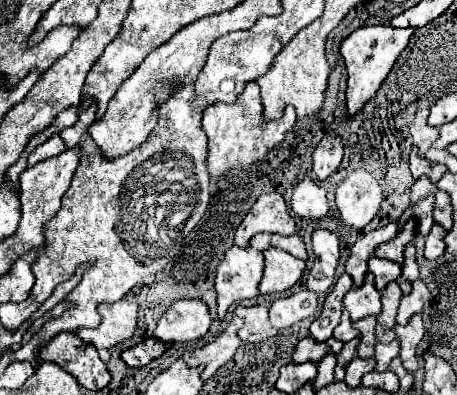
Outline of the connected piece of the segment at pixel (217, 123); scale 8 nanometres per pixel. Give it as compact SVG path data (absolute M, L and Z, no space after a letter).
M256 81L246 83L244 91L238 95L234 103L212 103L204 111L202 127L208 135L208 171L212 177L220 177L226 169L232 169L236 165L252 165L256 161L262 161L270 149L274 149L286 135L286 131L292 129L296 121L294 107L286 107L284 115L280 119L266 121L264 109L260 101L260 87Z

